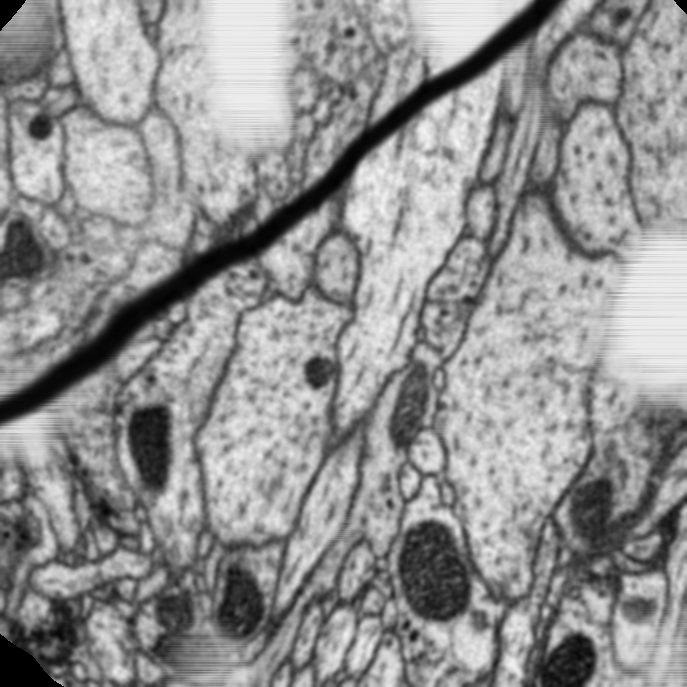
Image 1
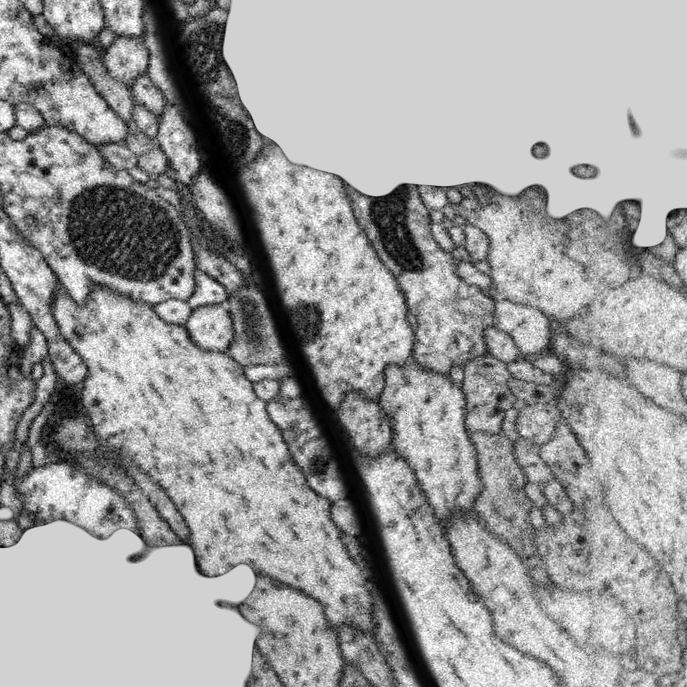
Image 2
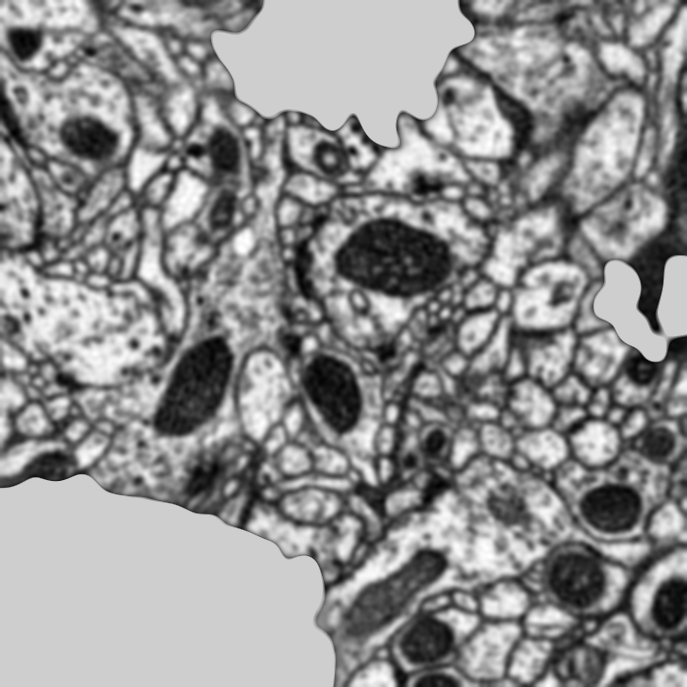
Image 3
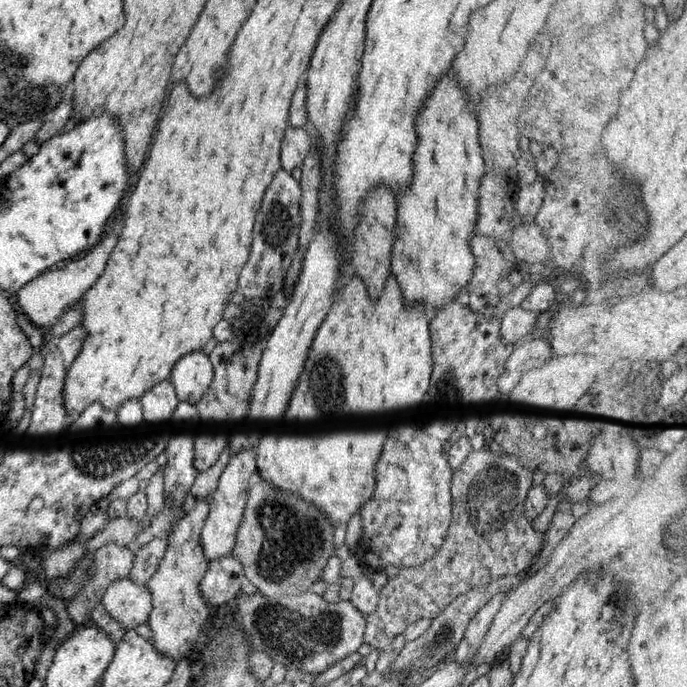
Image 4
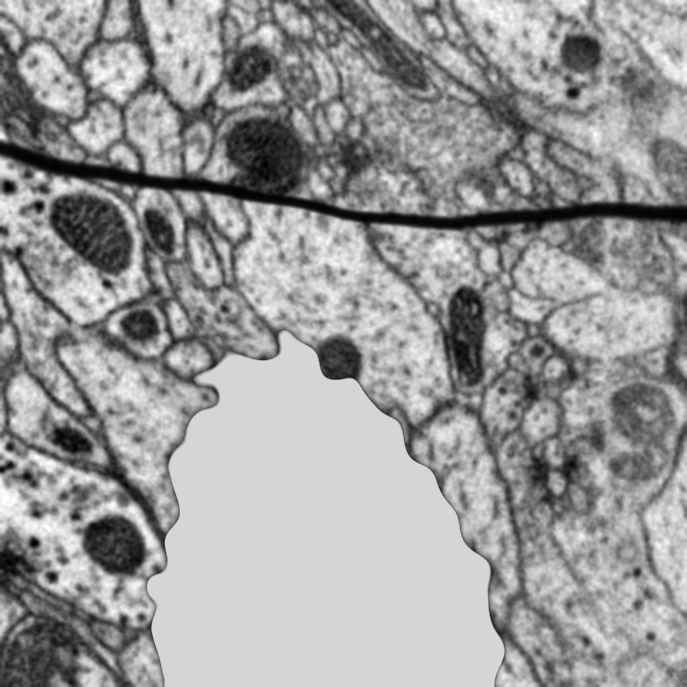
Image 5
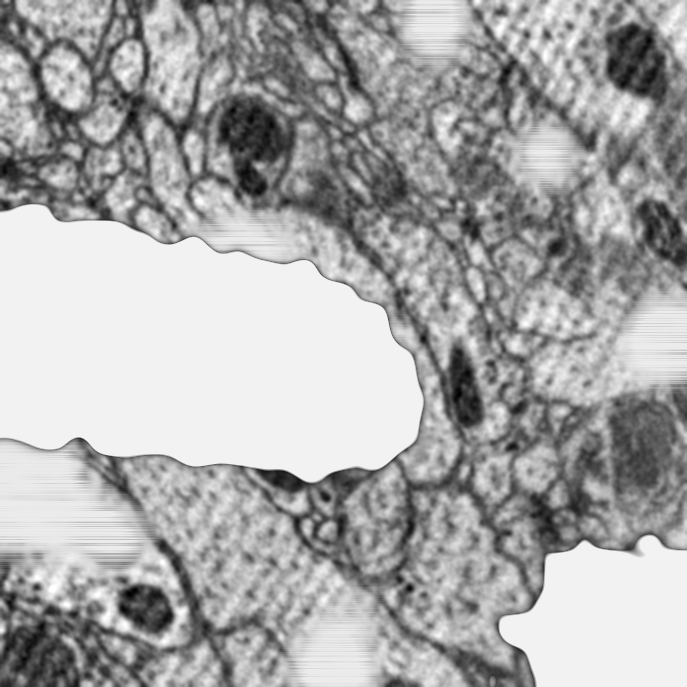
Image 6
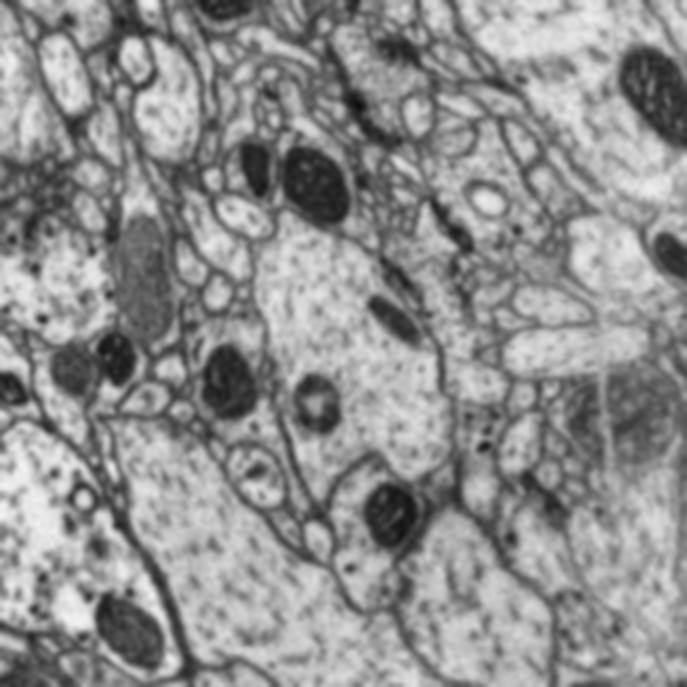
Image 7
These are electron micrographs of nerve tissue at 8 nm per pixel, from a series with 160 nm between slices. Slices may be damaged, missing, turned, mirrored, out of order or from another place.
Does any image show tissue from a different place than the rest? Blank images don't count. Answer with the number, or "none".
3

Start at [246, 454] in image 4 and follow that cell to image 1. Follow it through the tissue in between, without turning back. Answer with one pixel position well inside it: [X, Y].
[302, 652]

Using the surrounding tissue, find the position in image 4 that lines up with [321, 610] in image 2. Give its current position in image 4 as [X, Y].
[252, 55]

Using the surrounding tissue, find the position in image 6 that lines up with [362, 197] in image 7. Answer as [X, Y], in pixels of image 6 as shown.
[368, 213]

